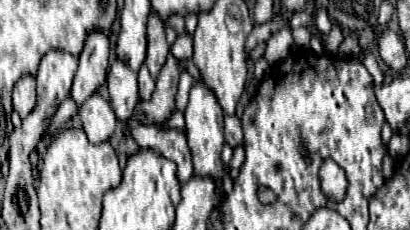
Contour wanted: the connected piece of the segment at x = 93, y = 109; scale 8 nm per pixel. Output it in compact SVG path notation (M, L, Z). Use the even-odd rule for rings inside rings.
M99 93L91 95L79 107L79 117L81 117L83 129L91 143L101 143L113 135L117 117L115 117L111 105Z

